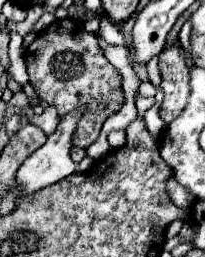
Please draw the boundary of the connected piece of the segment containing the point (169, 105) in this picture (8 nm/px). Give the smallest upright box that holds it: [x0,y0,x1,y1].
[159,38,189,124]

